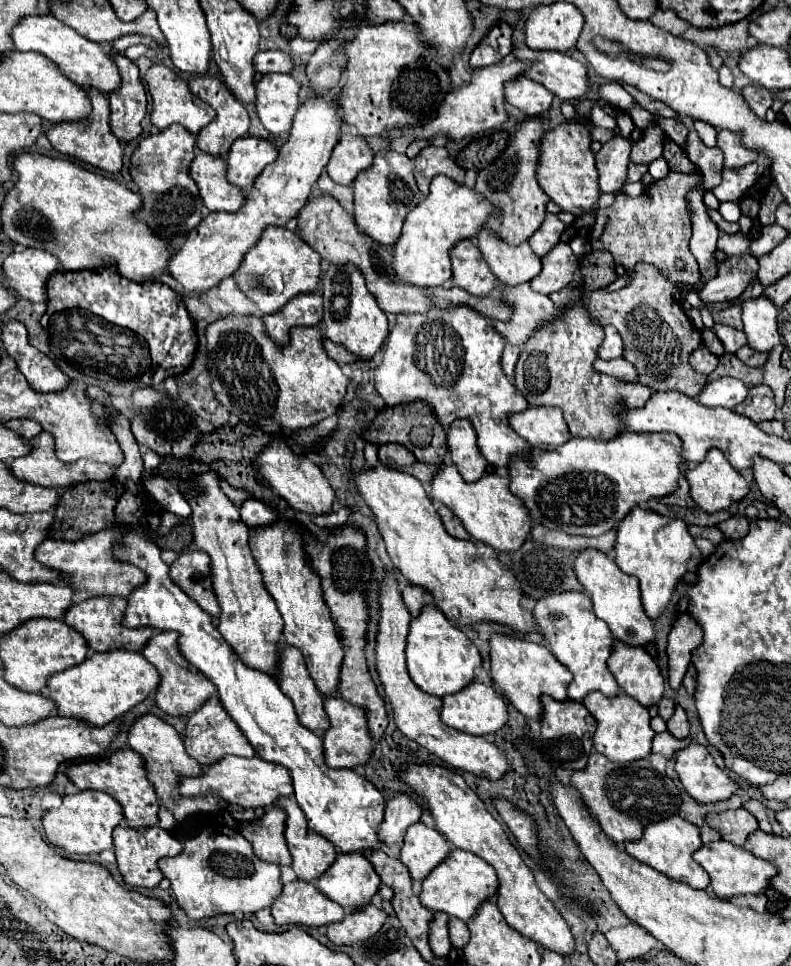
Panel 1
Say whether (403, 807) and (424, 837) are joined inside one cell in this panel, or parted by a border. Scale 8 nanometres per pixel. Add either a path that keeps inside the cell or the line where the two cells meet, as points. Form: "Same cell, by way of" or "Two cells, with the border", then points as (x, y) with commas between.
Two cells, with the border (402, 845), (404, 844), (404, 839), (407, 830), (413, 824), (416, 824), (417, 822), (421, 821)

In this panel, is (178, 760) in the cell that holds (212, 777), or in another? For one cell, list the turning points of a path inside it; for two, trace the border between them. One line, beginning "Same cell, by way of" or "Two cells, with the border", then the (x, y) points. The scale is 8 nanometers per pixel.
Two cells, with the border (204, 767), (202, 776), (183, 778), (178, 787), (179, 792), (183, 796), (192, 797), (199, 794), (213, 793), (222, 799)

